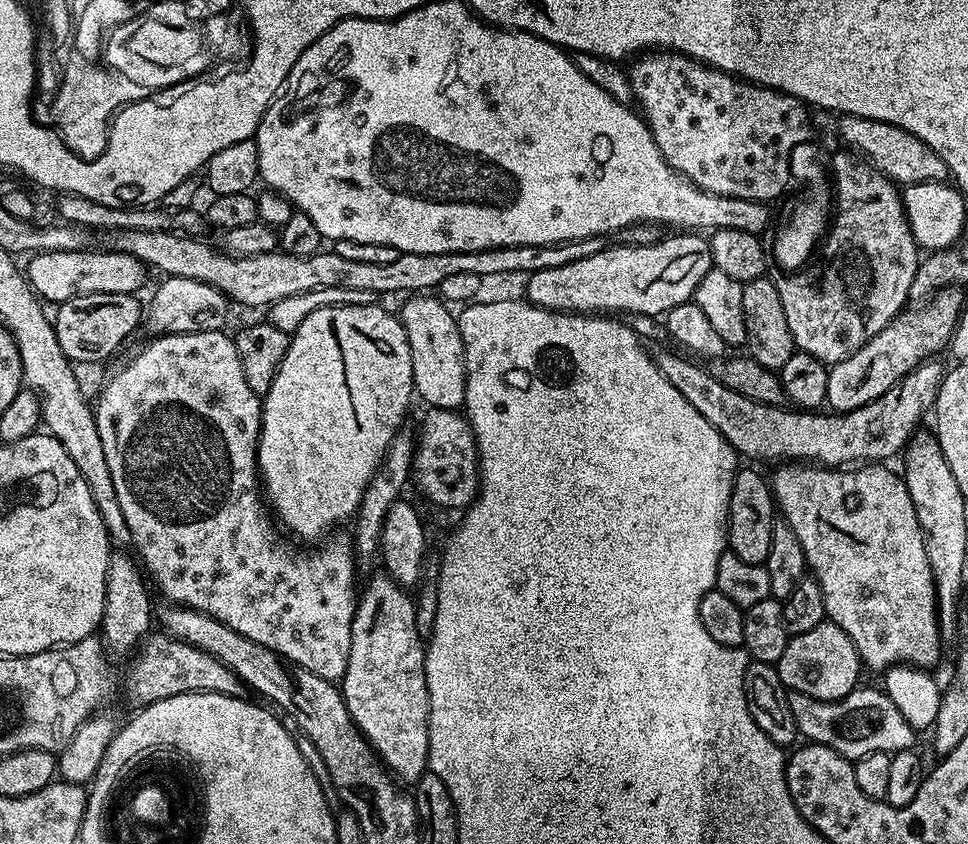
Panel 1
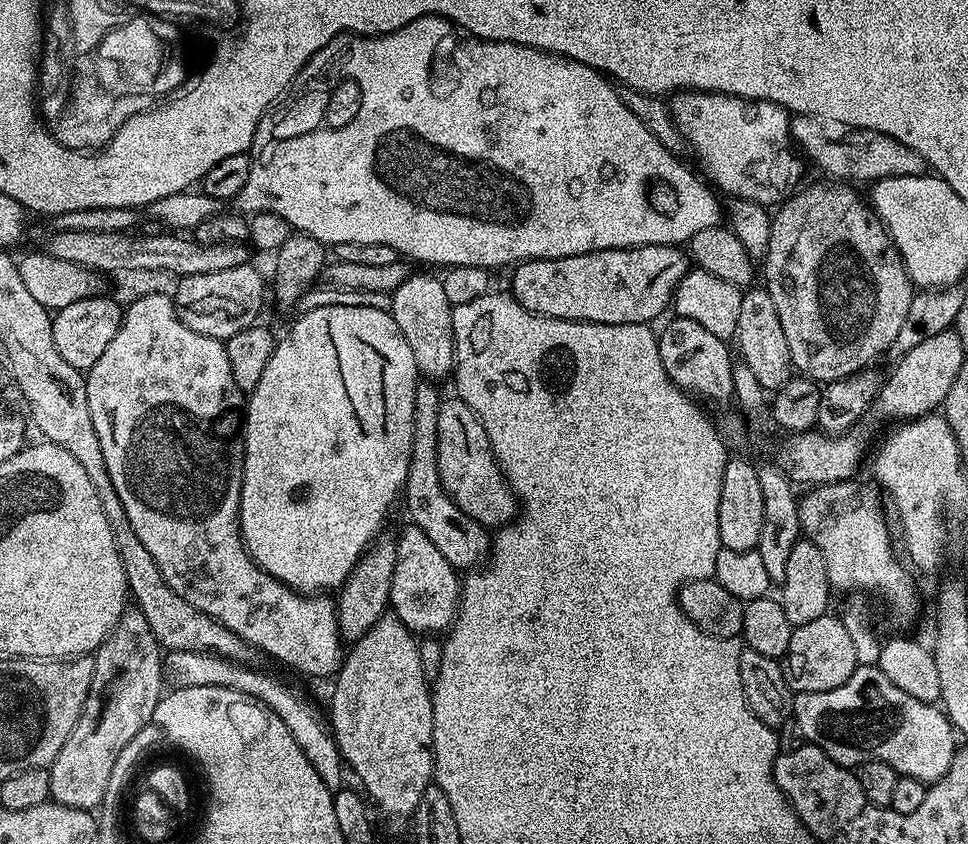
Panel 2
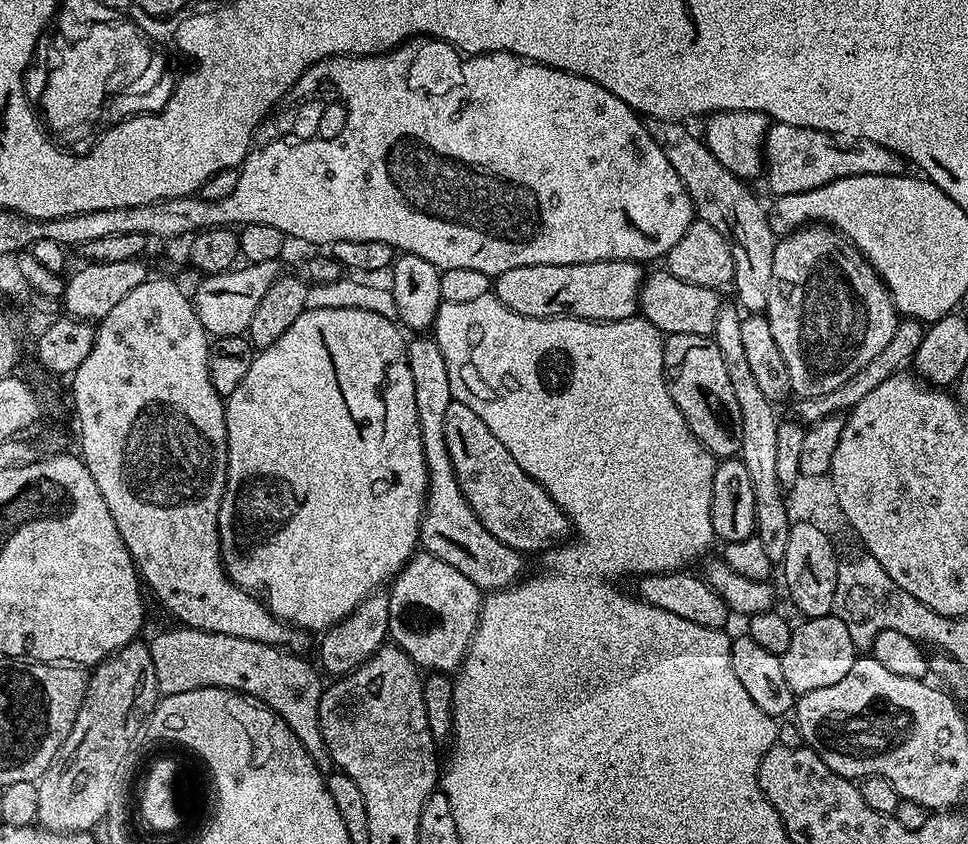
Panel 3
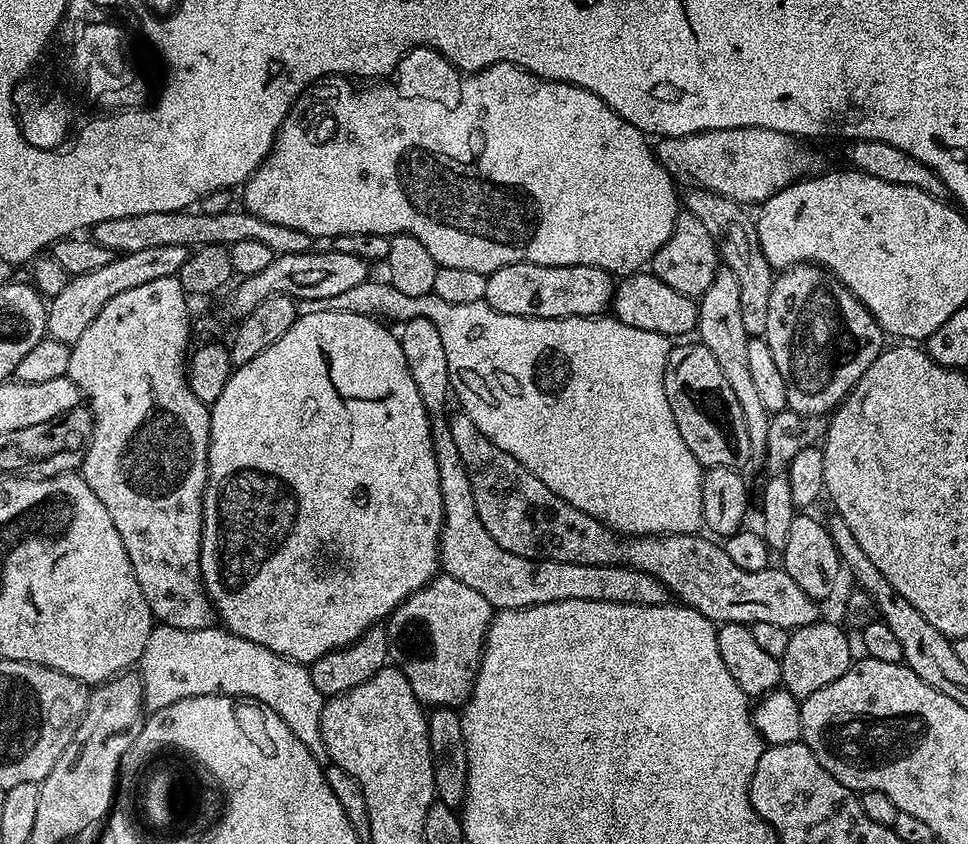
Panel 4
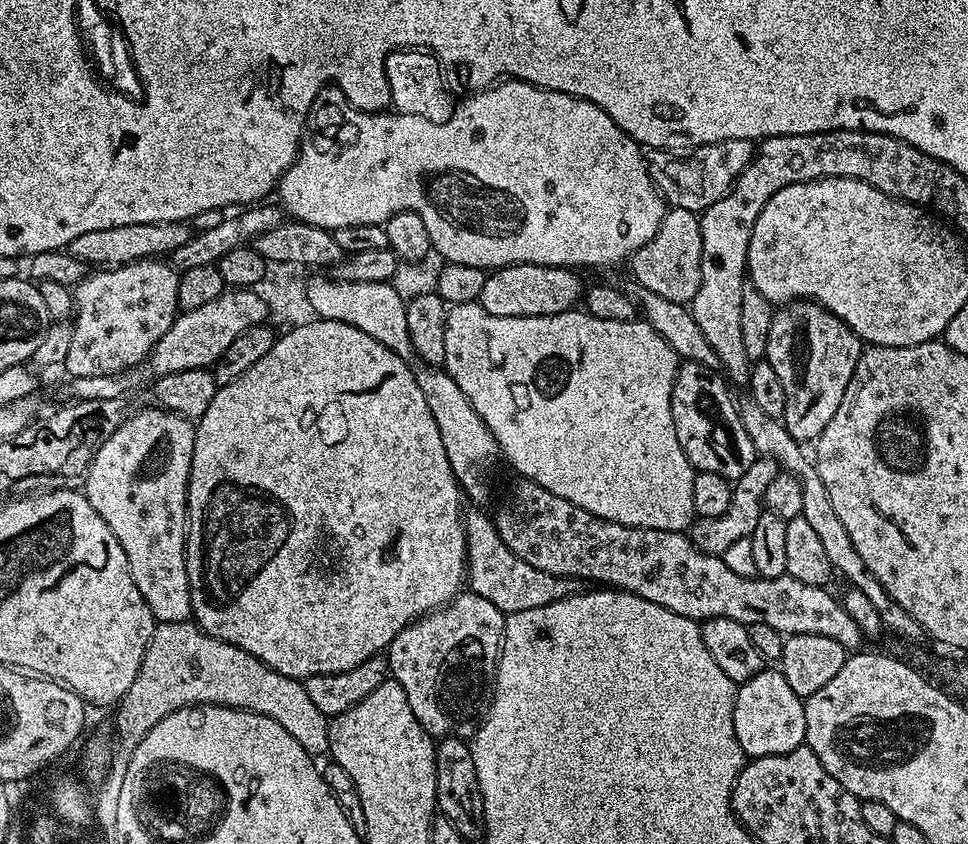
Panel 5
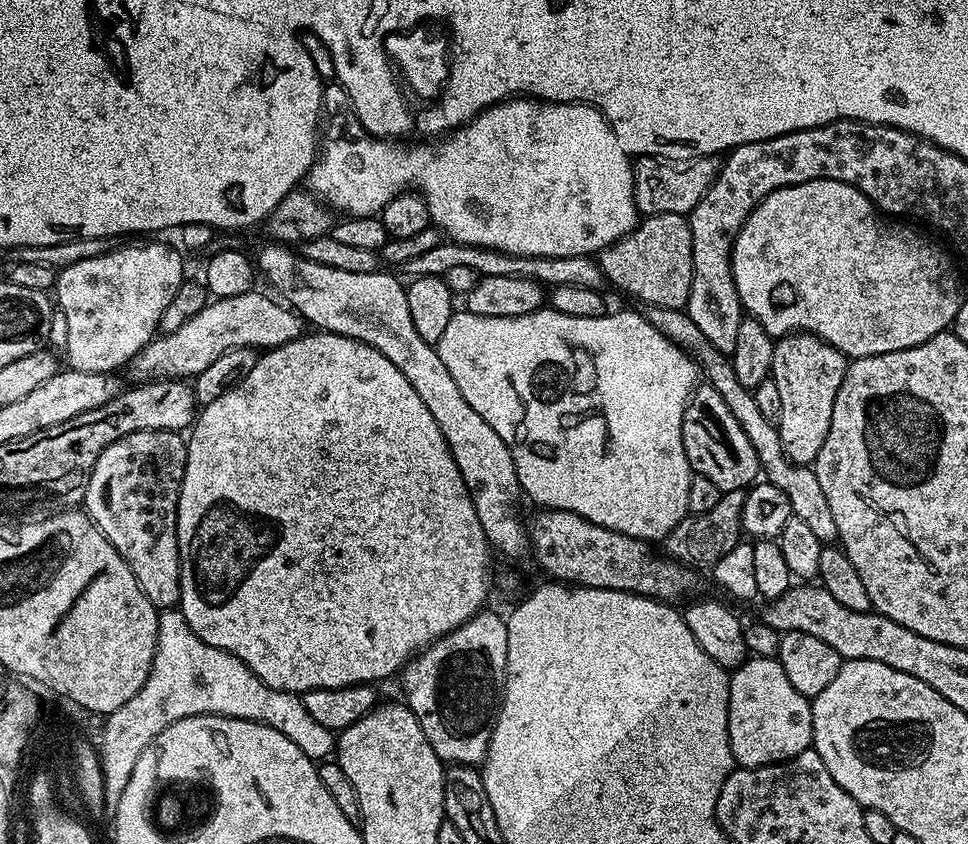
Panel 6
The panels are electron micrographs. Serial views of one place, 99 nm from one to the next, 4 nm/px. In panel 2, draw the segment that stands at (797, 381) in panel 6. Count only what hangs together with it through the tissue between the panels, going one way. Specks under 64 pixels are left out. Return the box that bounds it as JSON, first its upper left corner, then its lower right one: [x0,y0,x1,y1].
[763,182,914,385]

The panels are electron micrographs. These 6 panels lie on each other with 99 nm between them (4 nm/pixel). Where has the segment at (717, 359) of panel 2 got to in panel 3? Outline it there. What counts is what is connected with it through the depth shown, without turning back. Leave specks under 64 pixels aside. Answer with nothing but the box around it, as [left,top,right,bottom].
[664,336,742,458]

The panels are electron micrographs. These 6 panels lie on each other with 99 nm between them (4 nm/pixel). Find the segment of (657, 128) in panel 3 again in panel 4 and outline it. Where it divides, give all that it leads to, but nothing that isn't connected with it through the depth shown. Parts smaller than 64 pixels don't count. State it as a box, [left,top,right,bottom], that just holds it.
[686,186,774,338]

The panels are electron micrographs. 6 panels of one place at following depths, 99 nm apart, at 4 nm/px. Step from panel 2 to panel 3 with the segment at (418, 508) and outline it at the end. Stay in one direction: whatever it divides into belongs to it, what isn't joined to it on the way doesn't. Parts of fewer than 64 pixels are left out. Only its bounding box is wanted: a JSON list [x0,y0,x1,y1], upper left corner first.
[407,335,525,593]

